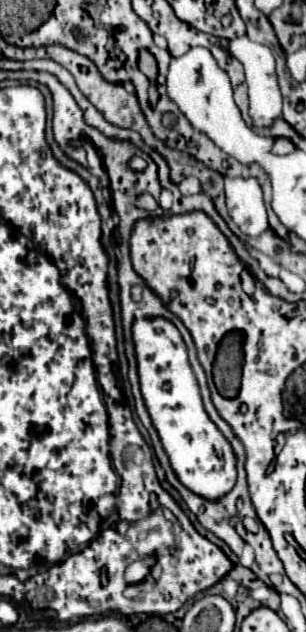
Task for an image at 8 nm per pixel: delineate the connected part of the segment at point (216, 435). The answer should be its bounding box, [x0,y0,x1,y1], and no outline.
[133,317,237,501]

